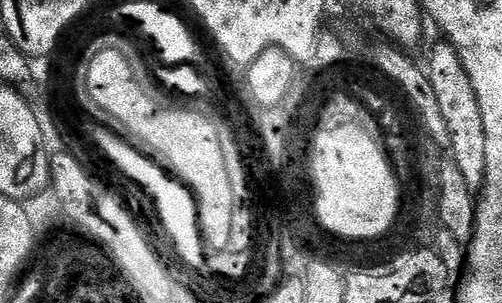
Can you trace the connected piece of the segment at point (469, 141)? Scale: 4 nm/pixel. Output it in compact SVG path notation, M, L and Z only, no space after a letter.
M439 42L432 48L428 56L426 71L447 129L450 130L451 163L462 170L462 178L466 178L466 186L473 194L484 187L486 178L486 126L482 123L482 110L478 106L478 94L474 94L474 82L470 82L470 74L466 74L463 62L458 58L454 46L447 42Z

